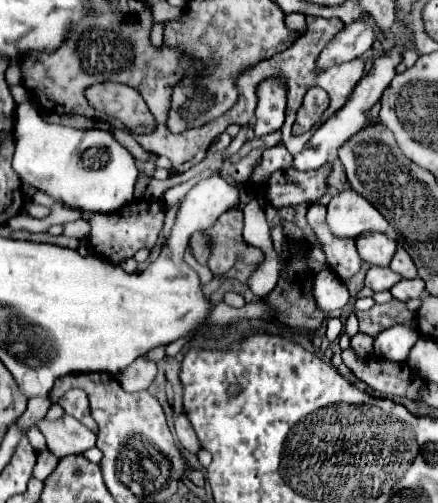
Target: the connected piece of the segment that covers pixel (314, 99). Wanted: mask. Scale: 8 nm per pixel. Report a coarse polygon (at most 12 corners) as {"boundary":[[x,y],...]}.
{"boundary":[[311,88],[297,112],[293,134],[303,134],[327,110],[327,92]]}

